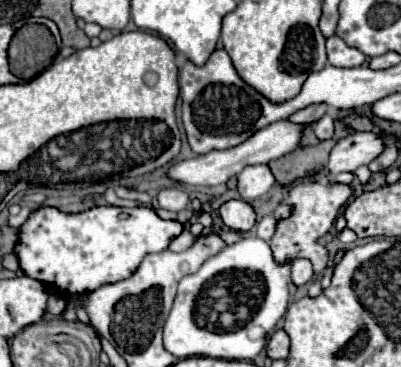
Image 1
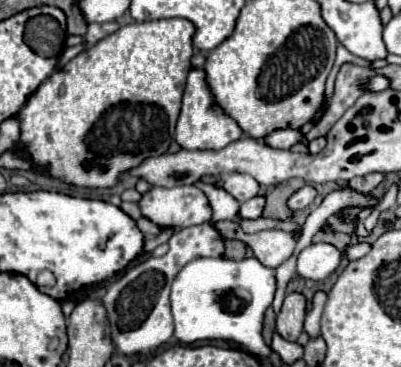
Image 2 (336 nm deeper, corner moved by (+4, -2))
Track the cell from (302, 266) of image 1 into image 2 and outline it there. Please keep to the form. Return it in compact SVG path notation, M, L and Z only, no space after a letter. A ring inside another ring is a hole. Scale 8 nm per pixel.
M311 244L297 256L297 274L307 280L321 282L339 268L341 260L343 254L333 244Z

